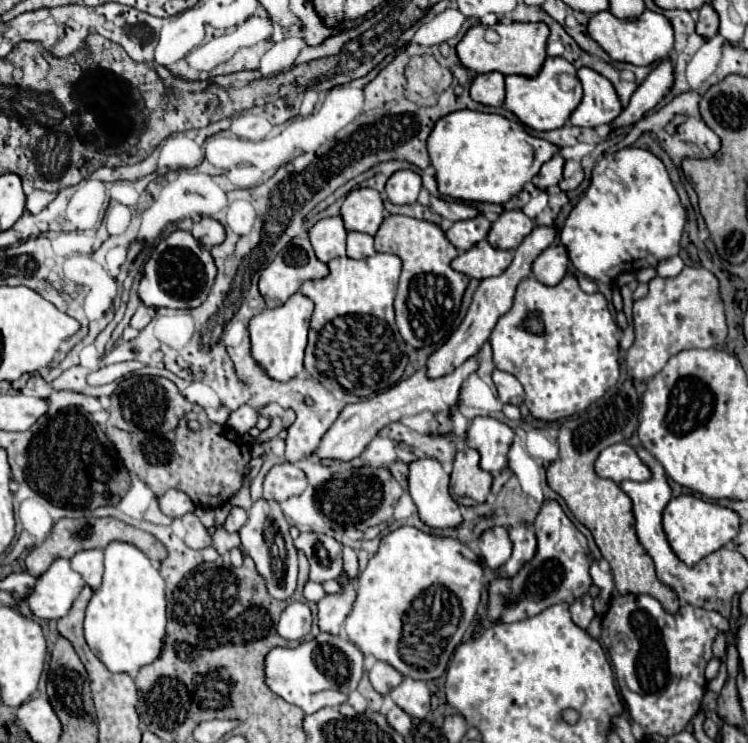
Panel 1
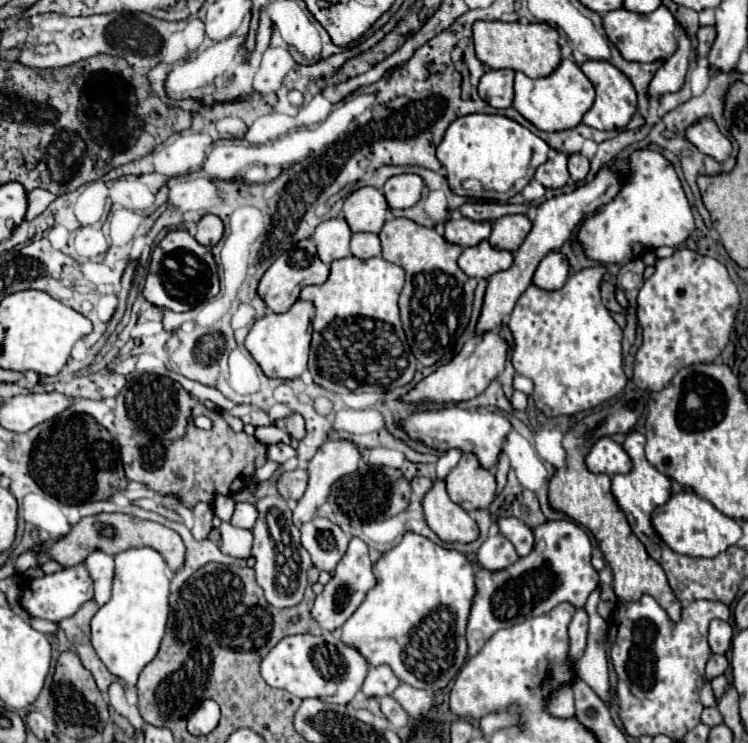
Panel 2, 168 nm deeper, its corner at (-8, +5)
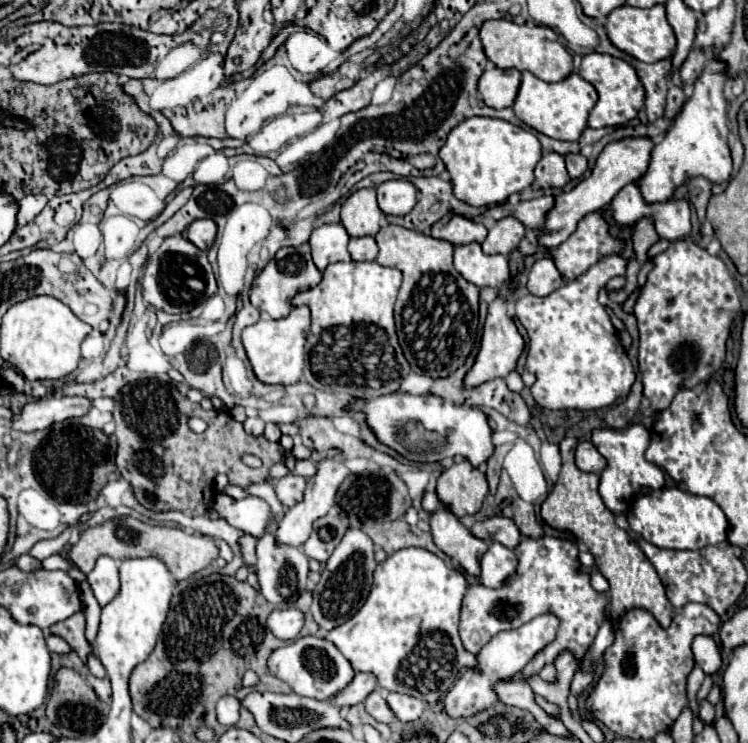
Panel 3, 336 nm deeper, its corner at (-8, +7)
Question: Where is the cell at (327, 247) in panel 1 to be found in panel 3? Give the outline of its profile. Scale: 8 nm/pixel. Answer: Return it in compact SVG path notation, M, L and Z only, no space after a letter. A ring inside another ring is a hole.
M340 223L322 225L314 229L310 237L310 247L312 247L312 261L316 263L316 267L324 271L330 263L350 261L348 241L350 237Z

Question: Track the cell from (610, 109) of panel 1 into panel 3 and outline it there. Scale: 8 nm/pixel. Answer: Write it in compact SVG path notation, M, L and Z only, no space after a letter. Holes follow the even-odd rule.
M586 53L582 57L582 65L578 69L578 75L582 79L586 79L588 83L594 85L594 89L598 91L598 101L594 105L594 109L590 111L588 117L588 127L600 129L600 127L612 127L612 125L624 125L626 121L634 119L638 115L638 111L644 107L644 85L640 83L634 67L618 57L606 55L606 53Z

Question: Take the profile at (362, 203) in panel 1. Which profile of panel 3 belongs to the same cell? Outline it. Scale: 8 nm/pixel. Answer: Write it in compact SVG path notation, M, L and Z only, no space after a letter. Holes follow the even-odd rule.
M358 189L342 203L342 225L350 237L364 237L376 235L380 229L382 211L376 203L374 189Z

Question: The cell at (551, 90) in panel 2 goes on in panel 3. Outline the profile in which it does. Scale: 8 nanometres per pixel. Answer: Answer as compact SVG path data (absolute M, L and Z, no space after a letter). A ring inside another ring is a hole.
M524 71L522 85L520 85L520 91L512 109L518 119L522 119L528 127L536 129L538 133L544 133L560 141L576 141L586 129L588 113L592 111L596 101L598 101L596 89L588 81L584 81L578 73L572 73L570 77L558 83L546 83L534 77L532 73Z

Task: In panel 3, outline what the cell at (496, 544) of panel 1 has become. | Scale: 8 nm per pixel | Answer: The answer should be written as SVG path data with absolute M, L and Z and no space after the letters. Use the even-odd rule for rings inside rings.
M494 541L480 561L480 583L486 587L500 587L500 583L504 583L504 579L516 571L516 563L516 553Z

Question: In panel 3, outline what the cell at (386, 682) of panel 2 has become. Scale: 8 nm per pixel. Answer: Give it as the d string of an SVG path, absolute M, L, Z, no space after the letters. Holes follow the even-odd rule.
M356 673L352 683L348 683L348 687L344 687L344 691L340 691L340 695L334 695L330 699L330 703L338 705L338 707L352 707L356 703L362 703L374 689L376 689L374 675Z

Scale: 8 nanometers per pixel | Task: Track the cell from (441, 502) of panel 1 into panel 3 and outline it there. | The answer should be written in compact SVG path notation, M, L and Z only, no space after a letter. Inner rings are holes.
M446 507L432 513L430 517L432 537L440 551L444 551L452 561L458 561L466 575L480 575L480 559L488 549L488 543L476 539Z

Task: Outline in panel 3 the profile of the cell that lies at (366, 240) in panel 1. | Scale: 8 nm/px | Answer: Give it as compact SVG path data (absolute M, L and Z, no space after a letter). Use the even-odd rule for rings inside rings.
M356 237L350 239L348 251L352 255L352 261L374 261L378 255L378 245L374 237Z

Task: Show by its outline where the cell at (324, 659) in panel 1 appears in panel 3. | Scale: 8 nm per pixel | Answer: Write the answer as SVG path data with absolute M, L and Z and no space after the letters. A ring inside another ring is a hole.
M314 635L300 637L292 643L286 643L280 649L276 649L268 657L268 669L272 675L282 679L294 693L312 697L312 699L320 699L320 701L334 697L354 677L352 665L348 663L348 659L344 659L344 655L336 649L336 645L322 637L314 637Z

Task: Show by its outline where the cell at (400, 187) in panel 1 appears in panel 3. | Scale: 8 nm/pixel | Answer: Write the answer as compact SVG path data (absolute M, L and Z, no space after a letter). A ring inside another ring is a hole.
M406 179L386 181L376 187L378 207L384 215L406 215L416 205L416 187Z

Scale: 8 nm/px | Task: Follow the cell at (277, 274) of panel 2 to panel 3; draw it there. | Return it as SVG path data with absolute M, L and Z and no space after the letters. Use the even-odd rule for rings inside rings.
M302 245L302 247L284 247L276 253L276 257L262 269L262 273L254 279L252 289L250 289L250 303L268 313L272 319L280 319L286 317L292 309L290 301L298 291L306 291L312 289L320 283L322 273L316 269L312 257L310 257L310 247Z

